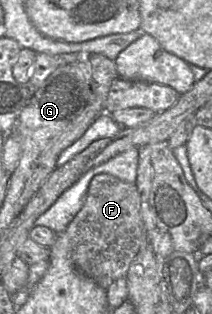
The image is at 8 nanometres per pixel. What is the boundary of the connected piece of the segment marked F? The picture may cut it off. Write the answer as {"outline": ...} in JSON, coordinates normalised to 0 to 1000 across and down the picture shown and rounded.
{"outline":[[[514,554],[453,557],[420,586],[392,659],[307,732],[344,841],[495,924],[542,892],[594,882],[618,834],[693,777],[660,650],[642,586]]]}

